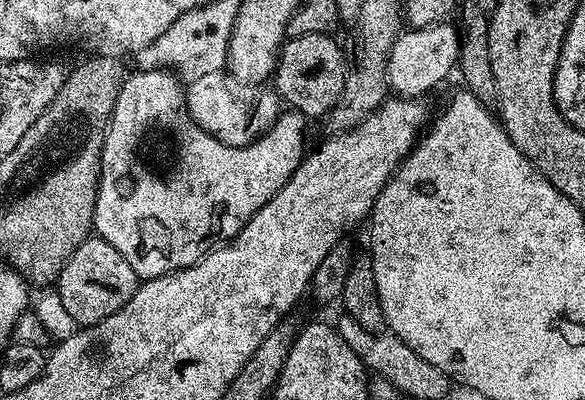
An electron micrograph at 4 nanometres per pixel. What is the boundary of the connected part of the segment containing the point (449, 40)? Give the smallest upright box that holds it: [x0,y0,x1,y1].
[387,22,461,99]

